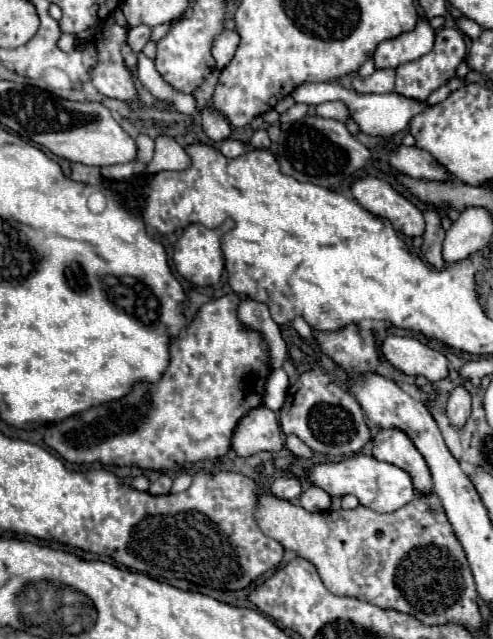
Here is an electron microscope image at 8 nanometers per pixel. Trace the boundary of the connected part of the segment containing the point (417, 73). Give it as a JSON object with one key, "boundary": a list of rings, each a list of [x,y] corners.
{"boundary":[[[449,27],[439,29],[437,35],[435,35],[435,45],[427,55],[423,55],[417,61],[411,61],[411,63],[397,67],[395,91],[403,97],[425,101],[435,89],[439,89],[451,77],[455,77],[455,69],[465,59],[465,53],[467,53],[467,47],[465,47],[465,41],[463,41],[463,35],[461,35],[459,29],[449,29]]]}

